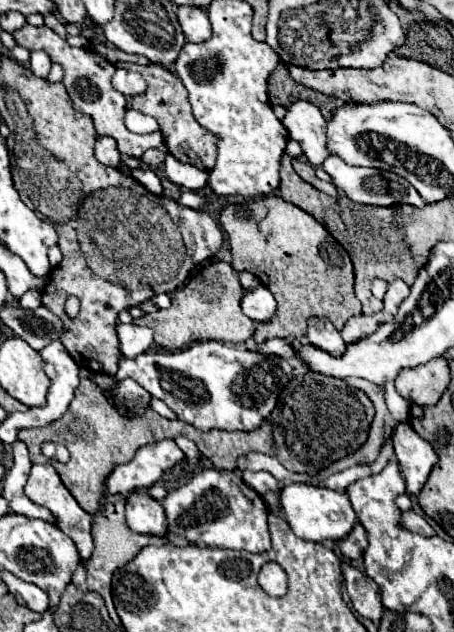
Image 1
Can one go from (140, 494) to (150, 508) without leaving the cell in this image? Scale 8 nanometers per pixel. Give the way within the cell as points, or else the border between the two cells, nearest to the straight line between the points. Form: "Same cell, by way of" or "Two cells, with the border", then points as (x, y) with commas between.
Same cell, by way of (146, 501)

